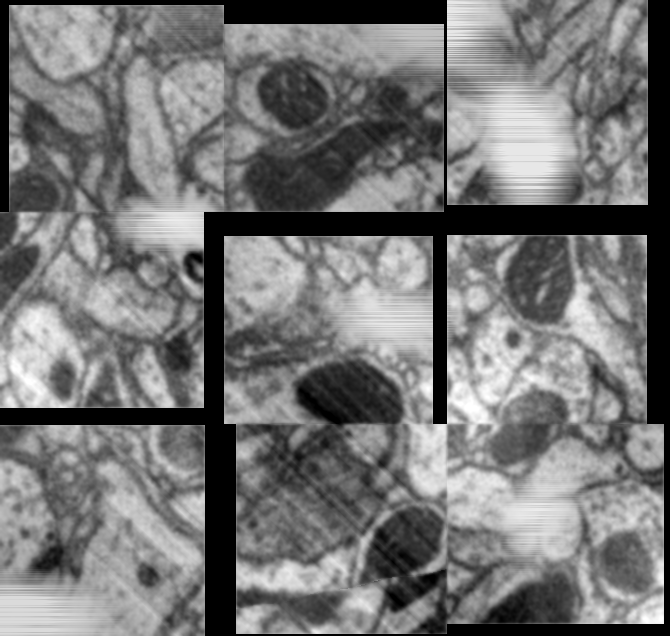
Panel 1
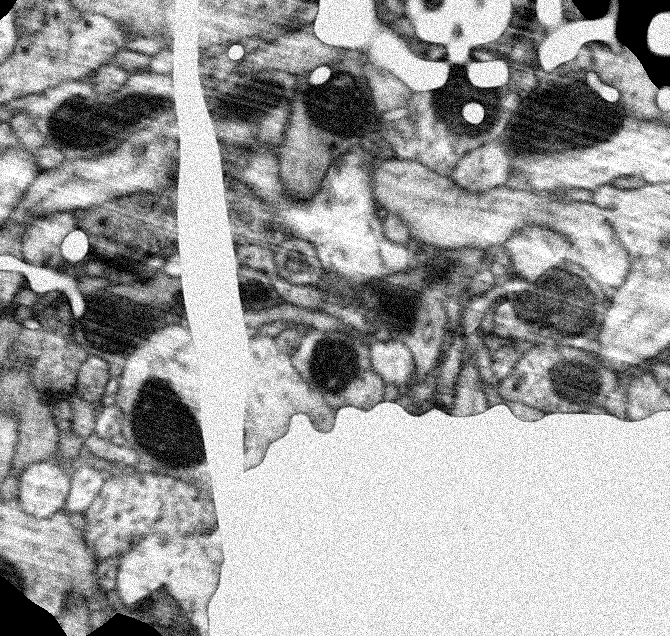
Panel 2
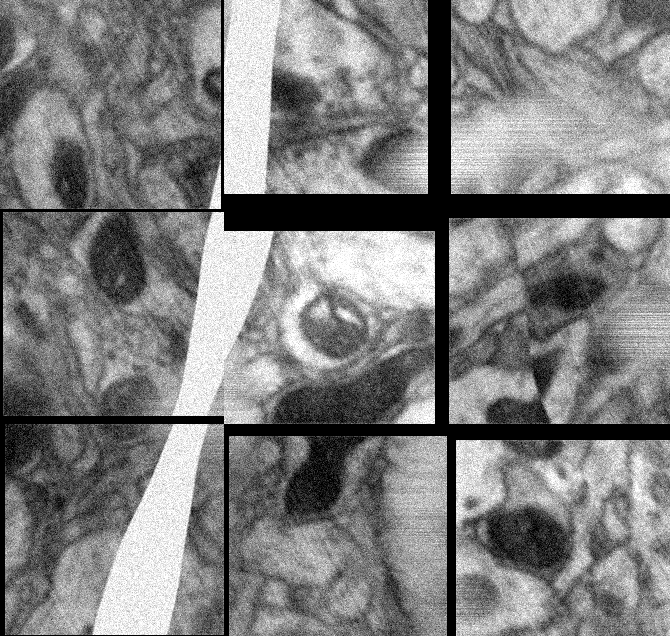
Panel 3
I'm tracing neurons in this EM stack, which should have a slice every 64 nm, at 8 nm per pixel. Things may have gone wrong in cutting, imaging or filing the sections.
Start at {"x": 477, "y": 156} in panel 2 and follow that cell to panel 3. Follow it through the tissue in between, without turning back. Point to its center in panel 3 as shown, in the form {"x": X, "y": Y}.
{"x": 349, "y": 598}

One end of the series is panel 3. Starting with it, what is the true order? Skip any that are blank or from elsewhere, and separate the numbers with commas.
3, 1, 2

